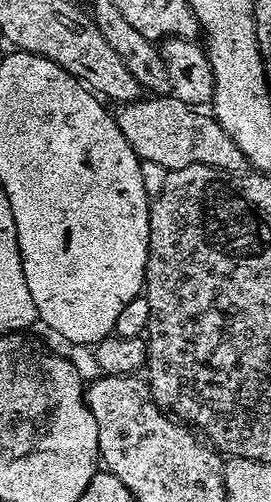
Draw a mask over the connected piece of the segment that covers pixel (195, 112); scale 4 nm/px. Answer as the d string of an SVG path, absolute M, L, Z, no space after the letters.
M143 96L134 102L116 105L113 113L117 128L121 128L125 140L129 140L133 152L142 161L153 161L168 172L189 168L193 164L215 166L218 170L232 172L244 169L245 159L241 148L233 144L225 128L221 128L210 113L187 106L180 98Z

